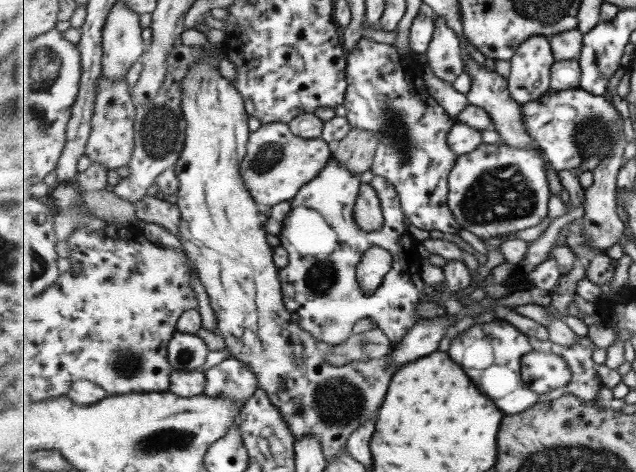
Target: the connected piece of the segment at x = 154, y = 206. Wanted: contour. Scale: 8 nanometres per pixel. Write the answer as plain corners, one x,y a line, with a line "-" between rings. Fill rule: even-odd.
157,195
145,196
141,202
135,202
137,218
143,222
153,222
163,227
167,232
175,235
179,240
182,237
182,216
177,203
165,200

